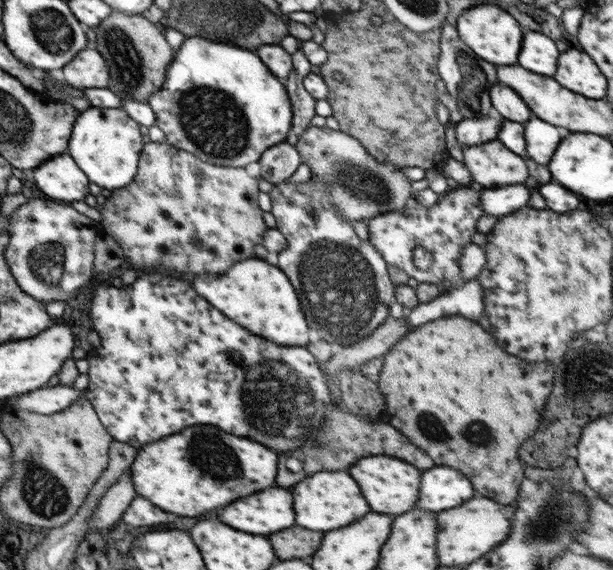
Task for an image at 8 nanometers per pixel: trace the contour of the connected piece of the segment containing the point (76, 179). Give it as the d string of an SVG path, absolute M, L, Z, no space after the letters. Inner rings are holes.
M66 153L60 157L52 157L28 173L34 184L56 201L82 201L88 193L88 179L76 167L74 159Z

